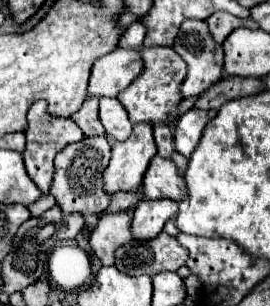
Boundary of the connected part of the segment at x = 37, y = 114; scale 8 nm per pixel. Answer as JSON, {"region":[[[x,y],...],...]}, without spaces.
{"region":[[[34,101],[28,109],[28,127],[26,127],[26,151],[24,151],[24,163],[30,179],[36,183],[36,187],[42,191],[42,195],[48,195],[52,173],[54,173],[54,157],[70,143],[76,143],[84,137],[84,133],[78,129],[78,125],[70,117],[54,117],[48,113],[46,101]]]}

